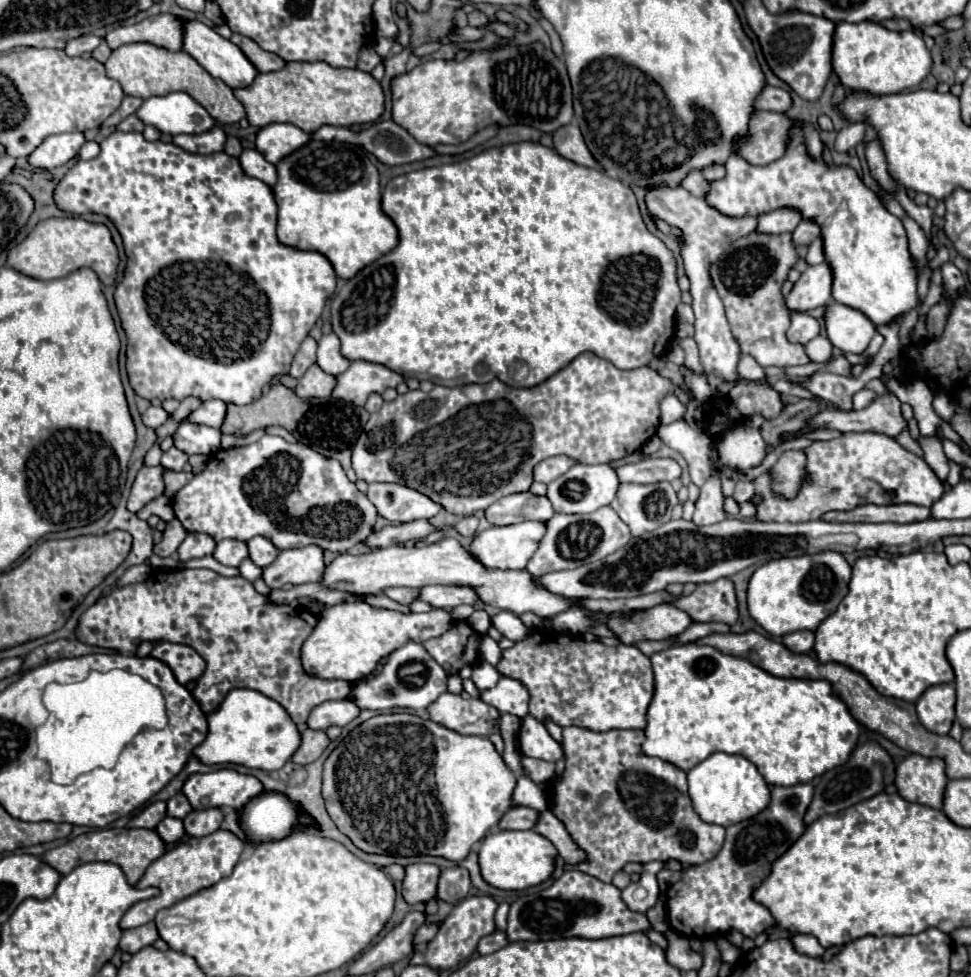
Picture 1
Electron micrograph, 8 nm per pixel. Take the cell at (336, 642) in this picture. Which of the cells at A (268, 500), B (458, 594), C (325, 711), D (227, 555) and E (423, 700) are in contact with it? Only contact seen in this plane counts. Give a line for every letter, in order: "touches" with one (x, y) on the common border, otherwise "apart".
A: apart
B: touches (442, 608)
C: apart
D: apart
E: touches (404, 644)

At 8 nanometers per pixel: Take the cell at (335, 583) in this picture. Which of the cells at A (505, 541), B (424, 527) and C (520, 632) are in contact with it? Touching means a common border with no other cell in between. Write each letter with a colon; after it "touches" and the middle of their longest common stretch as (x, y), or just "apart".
A: touches (490, 568)
B: touches (385, 547)
C: touches (507, 611)

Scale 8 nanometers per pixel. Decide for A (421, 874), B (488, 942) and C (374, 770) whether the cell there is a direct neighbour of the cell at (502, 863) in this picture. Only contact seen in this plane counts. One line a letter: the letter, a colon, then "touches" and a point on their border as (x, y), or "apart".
A: apart
B: apart
C: touches (486, 833)

